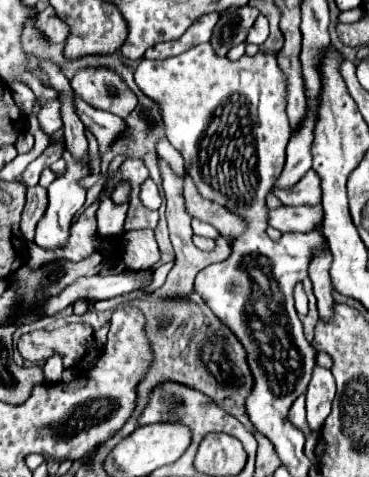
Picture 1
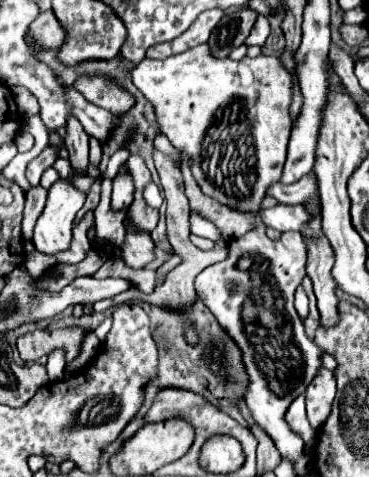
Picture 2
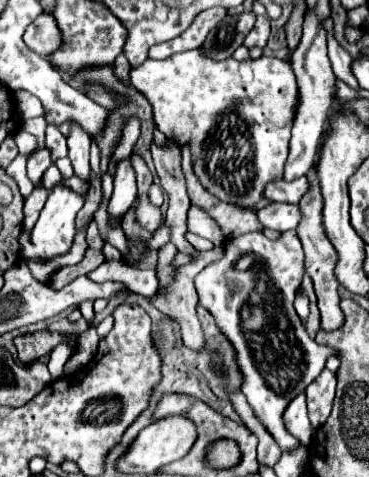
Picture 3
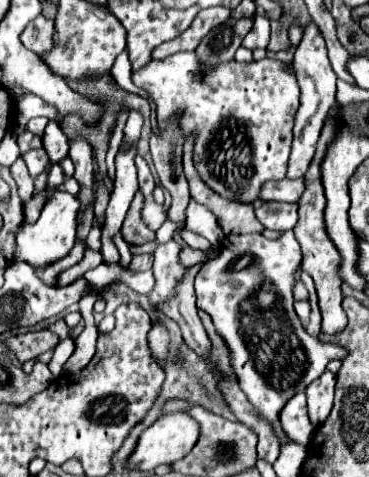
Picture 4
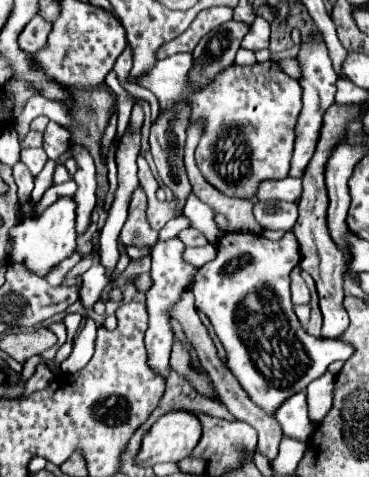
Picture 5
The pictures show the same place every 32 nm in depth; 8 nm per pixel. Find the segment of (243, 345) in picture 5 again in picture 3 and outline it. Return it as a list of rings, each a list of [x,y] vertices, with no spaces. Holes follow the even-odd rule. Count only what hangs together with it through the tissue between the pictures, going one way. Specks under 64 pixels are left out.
[[[295,230],[282,233],[277,240],[268,240],[262,232],[229,238],[224,242],[224,258],[196,276],[198,304],[214,316],[220,332],[236,348],[236,362],[244,376],[240,390],[282,450],[300,446],[282,422],[288,400],[320,376],[328,356],[336,356],[334,348],[320,346],[308,336],[292,306],[302,276],[304,250]]]

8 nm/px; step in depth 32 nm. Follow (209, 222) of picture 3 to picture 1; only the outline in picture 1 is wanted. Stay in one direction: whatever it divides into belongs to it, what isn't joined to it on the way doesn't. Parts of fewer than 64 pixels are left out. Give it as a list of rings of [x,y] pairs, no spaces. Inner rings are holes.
[[[192,218],[192,232],[194,232],[194,234],[198,234],[198,236],[212,238],[212,240],[216,240],[216,238],[220,236],[220,234],[218,234],[218,230],[216,230],[212,224],[202,222],[202,220],[198,220],[198,218]]]

